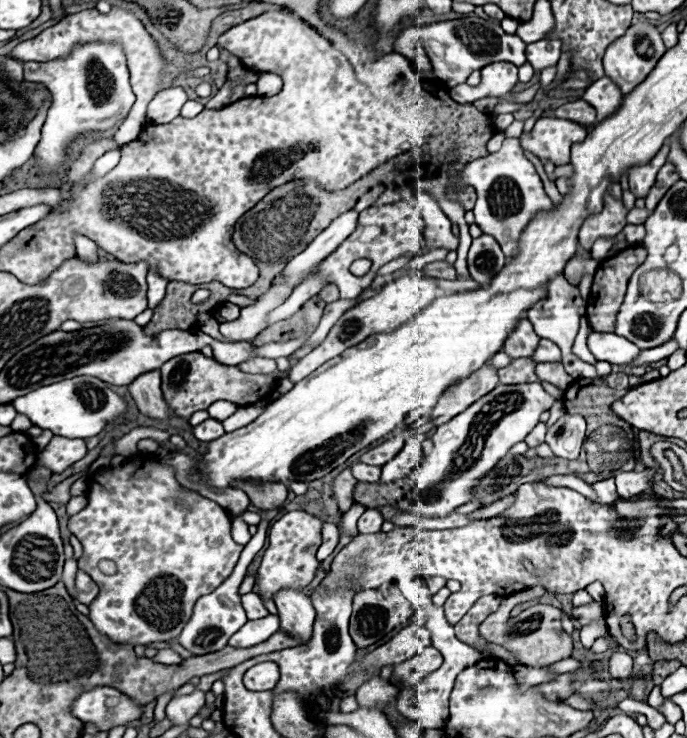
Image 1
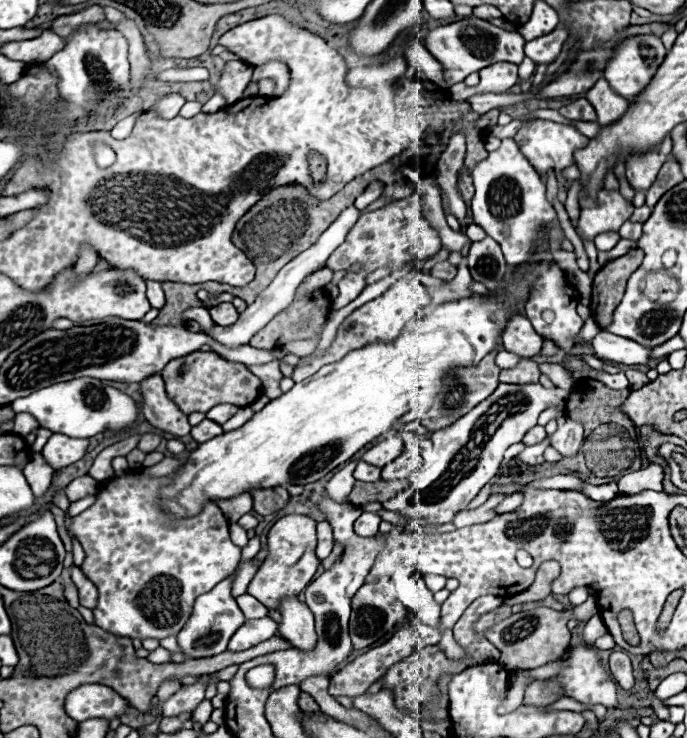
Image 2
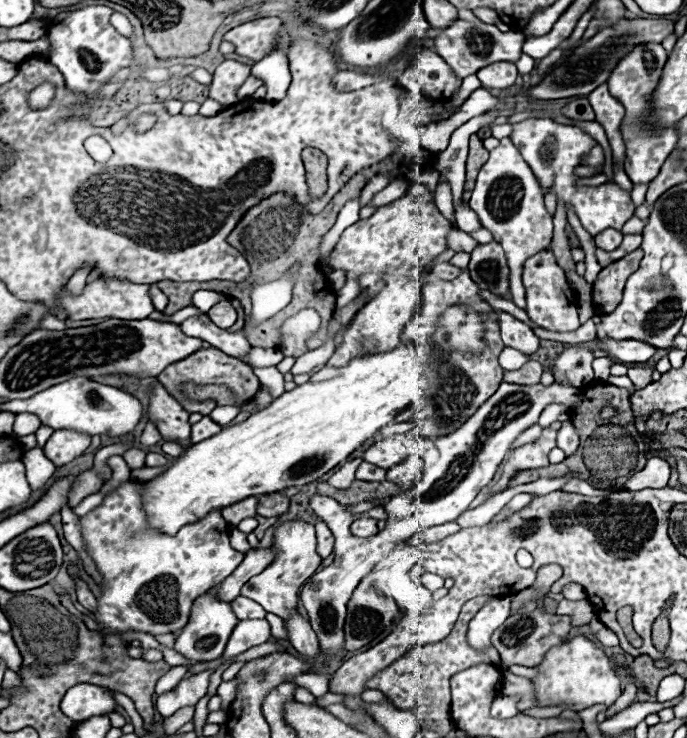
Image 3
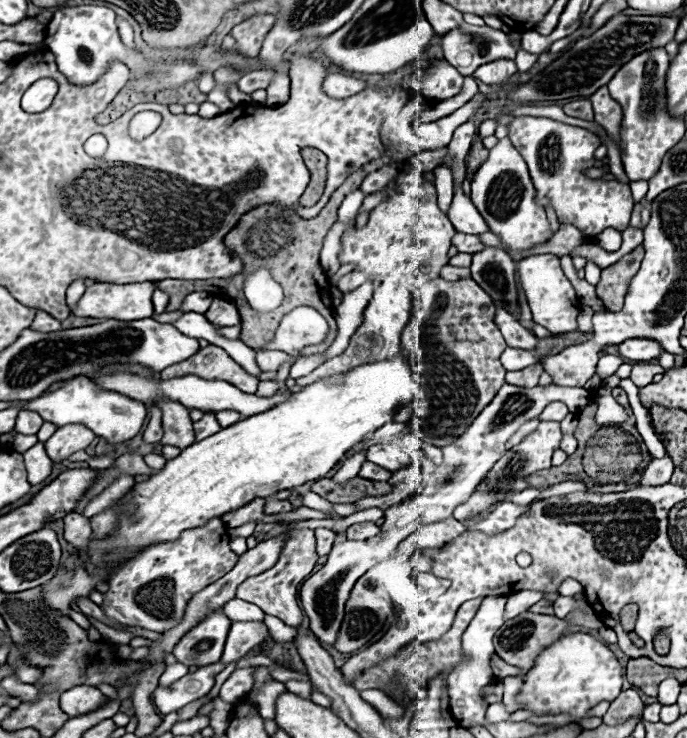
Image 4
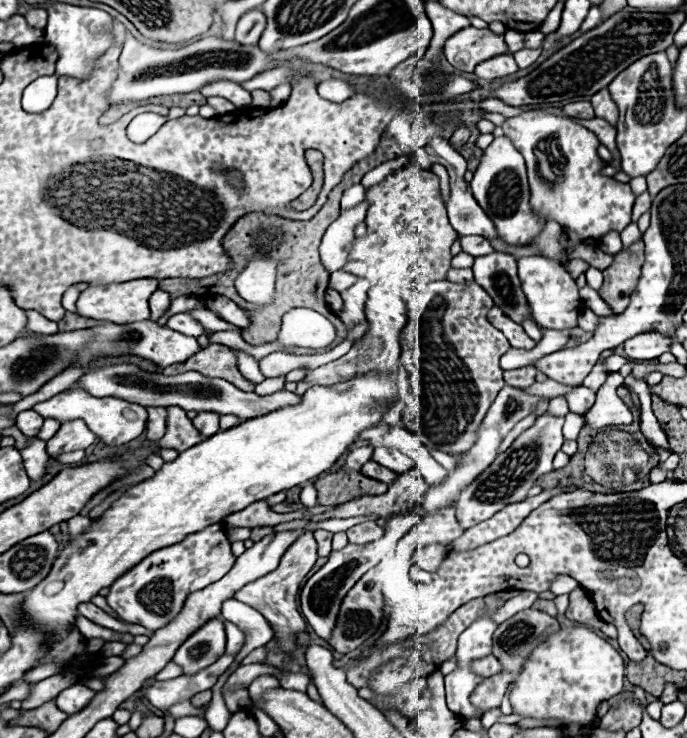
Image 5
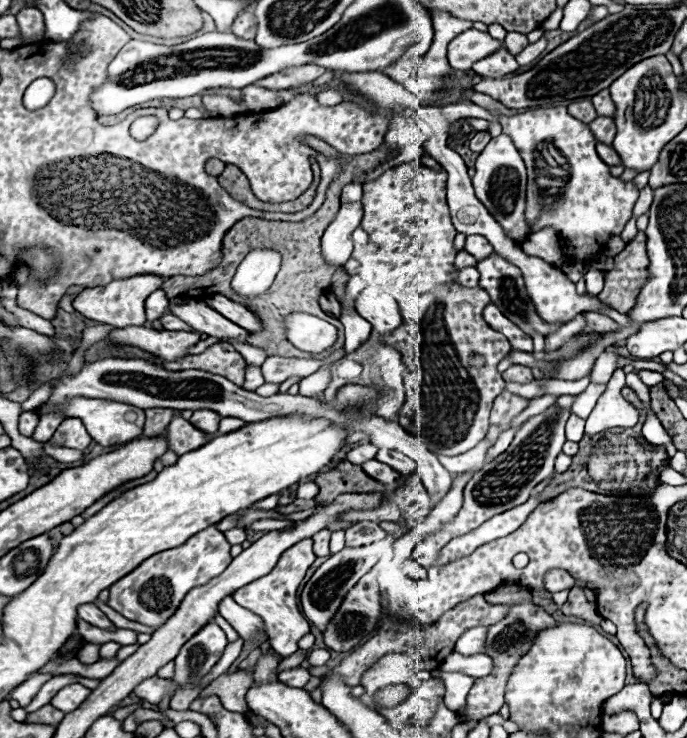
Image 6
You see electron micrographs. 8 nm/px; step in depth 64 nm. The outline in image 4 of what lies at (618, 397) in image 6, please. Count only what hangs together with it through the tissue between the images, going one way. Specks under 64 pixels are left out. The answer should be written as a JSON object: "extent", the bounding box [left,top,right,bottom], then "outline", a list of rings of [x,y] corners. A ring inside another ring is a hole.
{"extent":[596,374,628,426],"outline":[[[616,374],[608,376],[602,386],[598,388],[598,410],[596,410],[596,424],[598,426],[618,426],[620,424],[620,416],[628,416],[626,410],[614,400],[612,390],[620,384],[620,378]]]}

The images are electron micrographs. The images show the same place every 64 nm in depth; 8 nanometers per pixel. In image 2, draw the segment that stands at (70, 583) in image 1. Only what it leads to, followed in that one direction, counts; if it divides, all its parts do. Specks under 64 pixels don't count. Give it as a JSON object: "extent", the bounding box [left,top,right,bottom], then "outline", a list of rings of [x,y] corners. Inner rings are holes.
{"extent":[64,568,80,608],"outline":[[[66,568],[66,570],[64,570],[64,578],[66,578],[66,582],[68,582],[68,586],[64,589],[64,597],[71,607],[78,608],[80,605],[78,589],[71,580],[70,568]]]}

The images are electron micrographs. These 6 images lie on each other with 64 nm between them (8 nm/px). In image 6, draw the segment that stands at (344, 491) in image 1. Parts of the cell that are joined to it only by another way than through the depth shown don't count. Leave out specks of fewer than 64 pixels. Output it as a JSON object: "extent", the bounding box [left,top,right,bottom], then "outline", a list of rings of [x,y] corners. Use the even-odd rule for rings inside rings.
{"extent":[346,444,378,464],"outline":[[[368,444],[368,446],[358,446],[358,448],[350,450],[350,452],[346,454],[346,458],[348,458],[352,464],[362,464],[362,462],[366,462],[366,460],[372,460],[372,458],[376,456],[376,452],[378,452],[378,448]]]}

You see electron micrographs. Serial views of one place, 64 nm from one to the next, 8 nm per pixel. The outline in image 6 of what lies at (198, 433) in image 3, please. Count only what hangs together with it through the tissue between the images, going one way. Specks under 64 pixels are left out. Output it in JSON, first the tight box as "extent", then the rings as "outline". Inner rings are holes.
{"extent":[190,410,222,434],"outline":[[[194,410],[194,416],[190,418],[190,422],[196,428],[200,428],[204,432],[210,432],[210,434],[214,434],[218,430],[220,420],[222,420],[222,416],[218,416],[214,410]]]}

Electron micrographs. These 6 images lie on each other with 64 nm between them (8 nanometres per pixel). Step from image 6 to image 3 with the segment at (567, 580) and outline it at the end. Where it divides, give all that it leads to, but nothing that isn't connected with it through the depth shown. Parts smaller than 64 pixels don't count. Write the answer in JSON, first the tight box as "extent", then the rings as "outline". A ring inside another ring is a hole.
{"extent":[562,582,586,600],"outline":[[[570,582],[566,586],[566,590],[562,590],[562,594],[564,594],[564,598],[570,598],[570,600],[582,600],[582,598],[586,598],[584,588],[580,584],[576,584],[576,582]]]}

